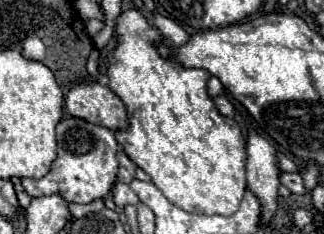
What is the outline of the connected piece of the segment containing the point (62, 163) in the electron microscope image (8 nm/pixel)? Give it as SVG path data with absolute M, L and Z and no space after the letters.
M65 116L57 124L57 158L49 174L39 180L21 178L21 184L31 198L59 194L65 202L87 204L97 198L105 198L111 192L119 168L115 154L117 154L117 140L109 128L91 124L81 118Z

